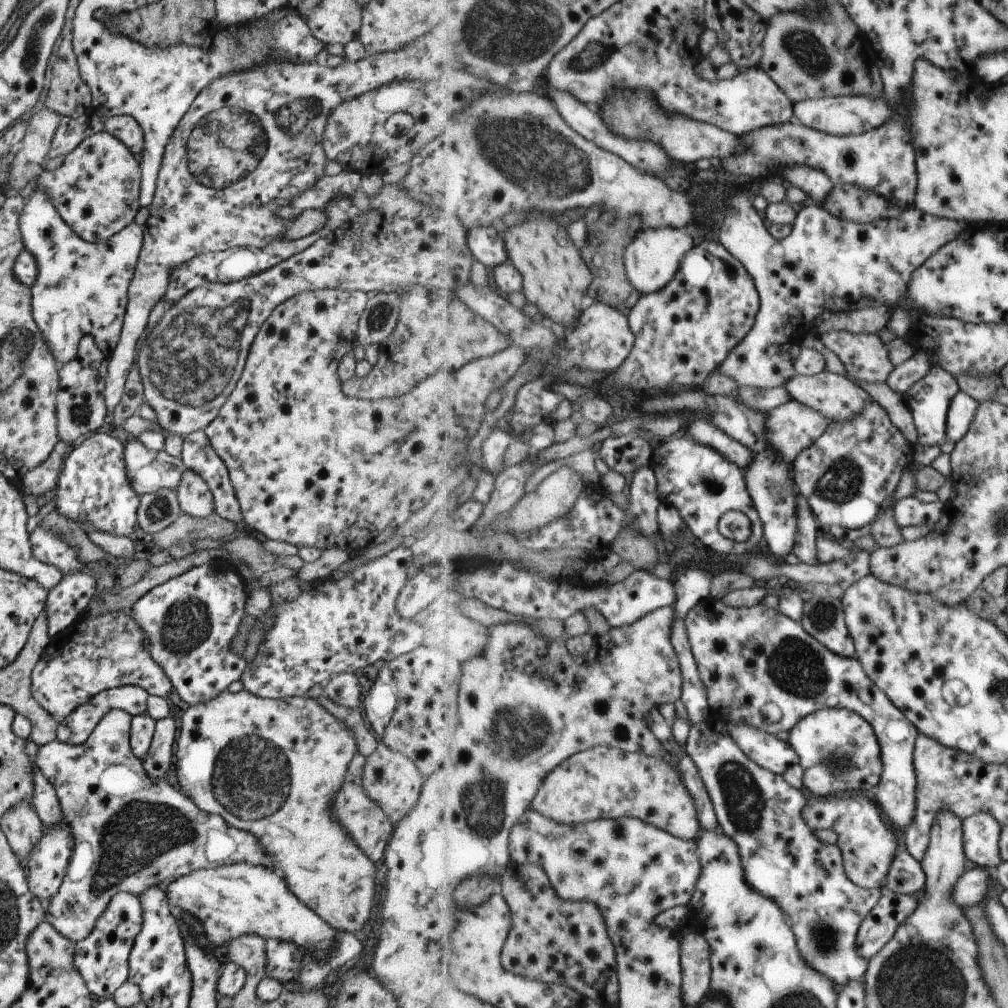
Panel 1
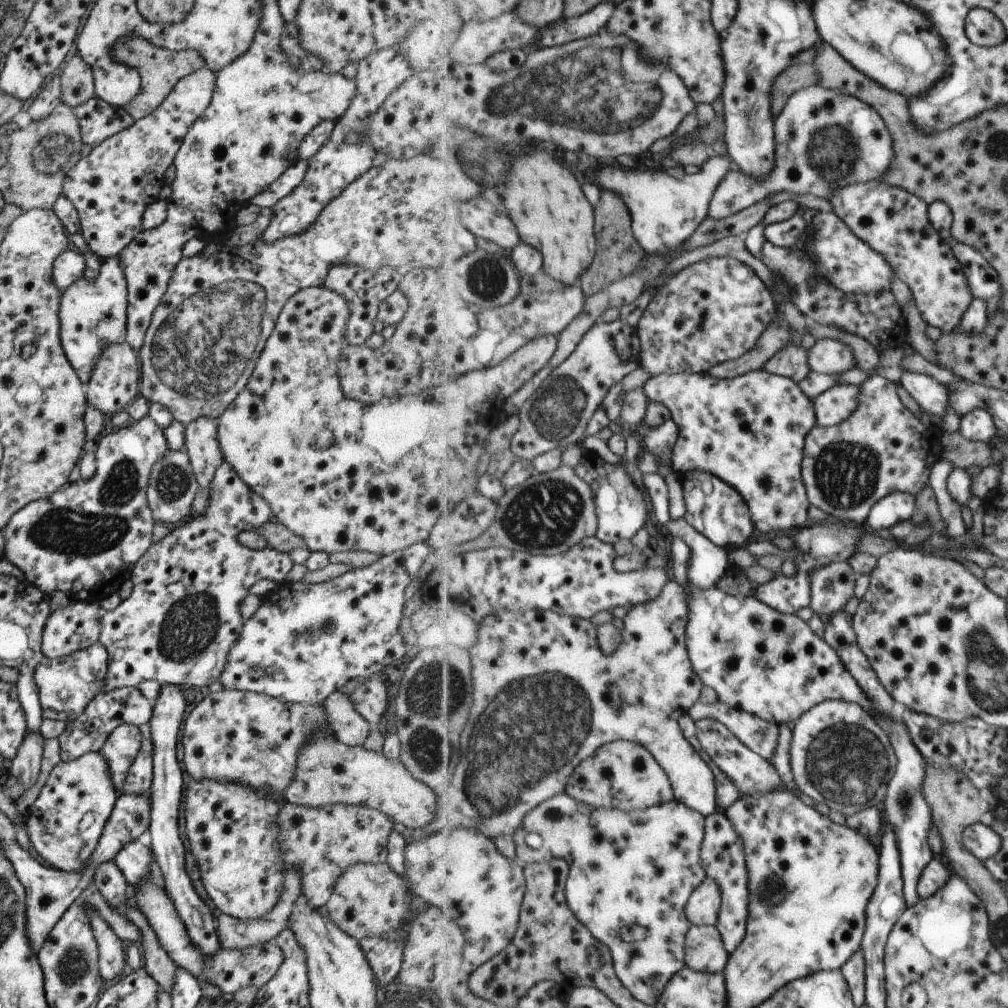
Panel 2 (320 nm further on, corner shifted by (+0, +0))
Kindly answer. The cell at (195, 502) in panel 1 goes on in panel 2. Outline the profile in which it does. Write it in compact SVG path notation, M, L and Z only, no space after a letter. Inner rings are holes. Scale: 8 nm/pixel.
M201 415L184 426L184 450L199 487L208 486L215 469L223 461L215 422Z

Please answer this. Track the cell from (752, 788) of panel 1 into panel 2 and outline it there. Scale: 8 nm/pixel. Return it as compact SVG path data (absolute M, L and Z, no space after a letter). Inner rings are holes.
M703 718L696 721L696 727L702 748L717 763L717 766L734 780L742 795L783 789L782 778L776 767L747 746L726 724L717 719Z

